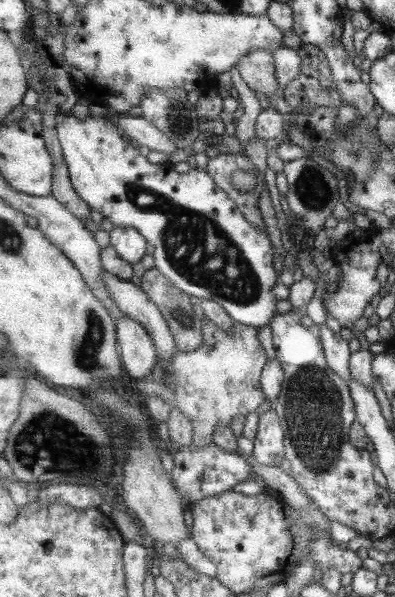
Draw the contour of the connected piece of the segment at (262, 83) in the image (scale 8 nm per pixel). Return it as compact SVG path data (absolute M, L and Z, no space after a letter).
M262 48L250 51L242 56L235 68L246 86L259 96L267 97L279 93L276 64L271 51Z

